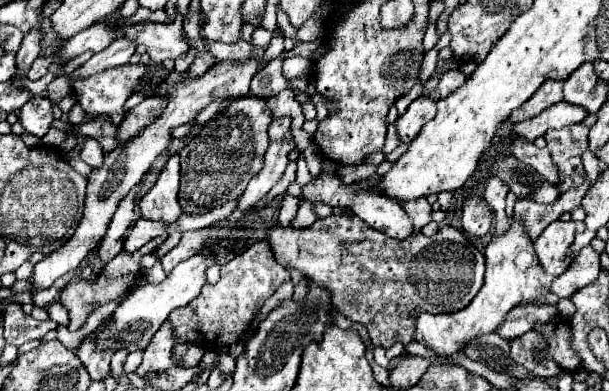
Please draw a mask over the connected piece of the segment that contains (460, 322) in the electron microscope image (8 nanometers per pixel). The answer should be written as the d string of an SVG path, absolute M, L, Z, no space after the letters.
M512 222L504 236L492 238L492 242L486 246L484 256L486 256L484 284L466 308L452 314L418 314L416 318L414 340L428 346L438 356L460 354L466 348L466 344L470 344L480 334L496 332L498 326L502 326L506 314L516 304L528 298L542 298L550 294L552 278L542 270L534 254L532 240L524 234L520 222Z

